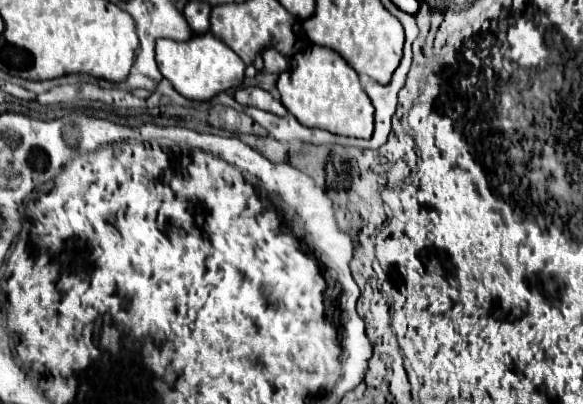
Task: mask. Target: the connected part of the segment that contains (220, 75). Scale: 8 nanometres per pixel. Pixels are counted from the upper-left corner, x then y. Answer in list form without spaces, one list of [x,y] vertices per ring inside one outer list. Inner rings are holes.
[[[195,33],[189,41],[159,39],[157,65],[163,77],[169,79],[173,87],[187,99],[211,99],[219,91],[239,87],[243,83],[245,71],[245,63],[219,37],[211,33]]]

